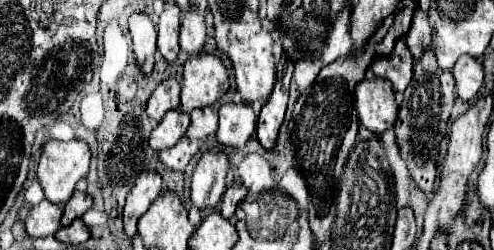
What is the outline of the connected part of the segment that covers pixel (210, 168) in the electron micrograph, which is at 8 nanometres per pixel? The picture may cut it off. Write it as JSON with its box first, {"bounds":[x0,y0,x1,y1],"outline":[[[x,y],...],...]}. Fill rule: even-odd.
{"bounds":[190,150,230,208],"outline":[[[206,150],[194,172],[192,172],[192,186],[190,198],[196,208],[214,208],[226,190],[226,172],[230,168],[228,154],[224,150]]]}

